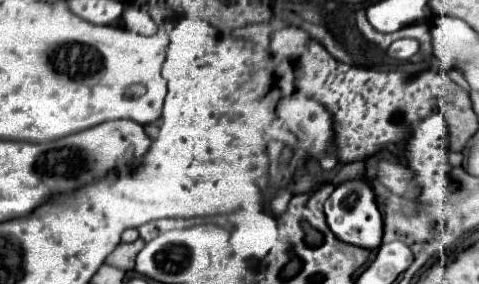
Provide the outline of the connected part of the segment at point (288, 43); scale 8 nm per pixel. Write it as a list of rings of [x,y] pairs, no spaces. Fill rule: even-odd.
[[[287,26],[273,34],[271,50],[285,58],[299,58],[305,52],[307,40],[309,40],[307,32],[303,32],[301,28],[295,28],[295,26]]]

